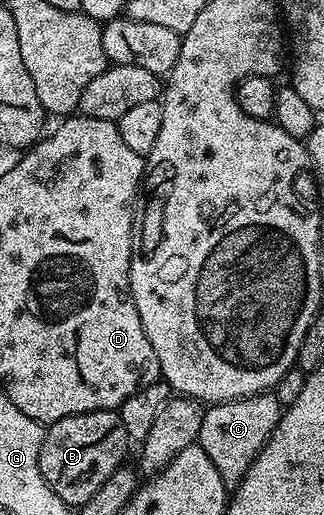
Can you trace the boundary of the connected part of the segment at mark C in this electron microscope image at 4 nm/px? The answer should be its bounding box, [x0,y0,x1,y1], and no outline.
[196,394,281,485]

